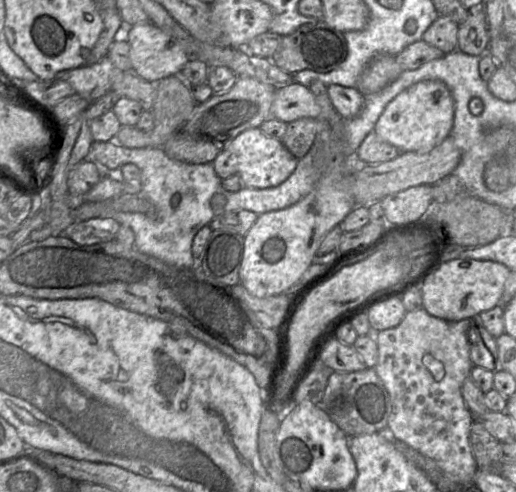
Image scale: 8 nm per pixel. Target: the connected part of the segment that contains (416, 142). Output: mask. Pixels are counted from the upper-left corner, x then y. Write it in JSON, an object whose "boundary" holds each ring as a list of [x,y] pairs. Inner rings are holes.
{"boundary":[[[438,80],[417,82],[395,96],[384,108],[374,132],[401,152],[426,152],[449,136],[454,122],[454,99]]]}

